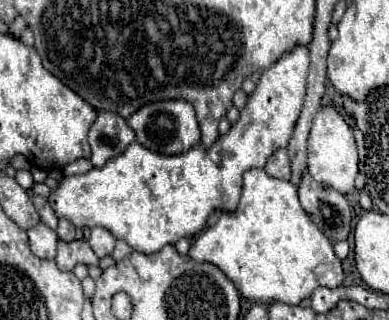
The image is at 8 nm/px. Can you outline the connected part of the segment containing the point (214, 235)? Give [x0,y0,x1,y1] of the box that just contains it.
[189,168,345,304]

